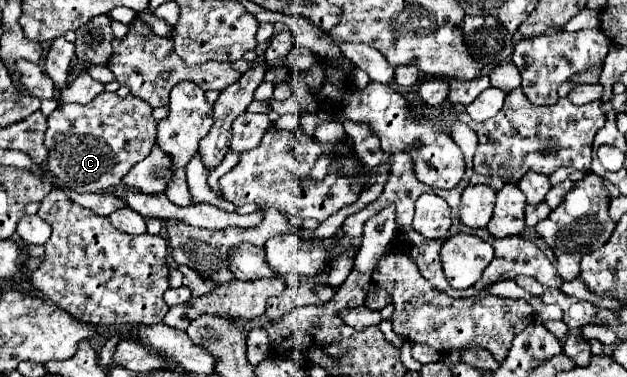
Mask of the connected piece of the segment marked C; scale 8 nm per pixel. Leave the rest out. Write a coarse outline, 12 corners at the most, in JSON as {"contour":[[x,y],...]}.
{"contour":[[100,92],[48,116],[46,170],[120,186],[156,144],[152,108]]}

